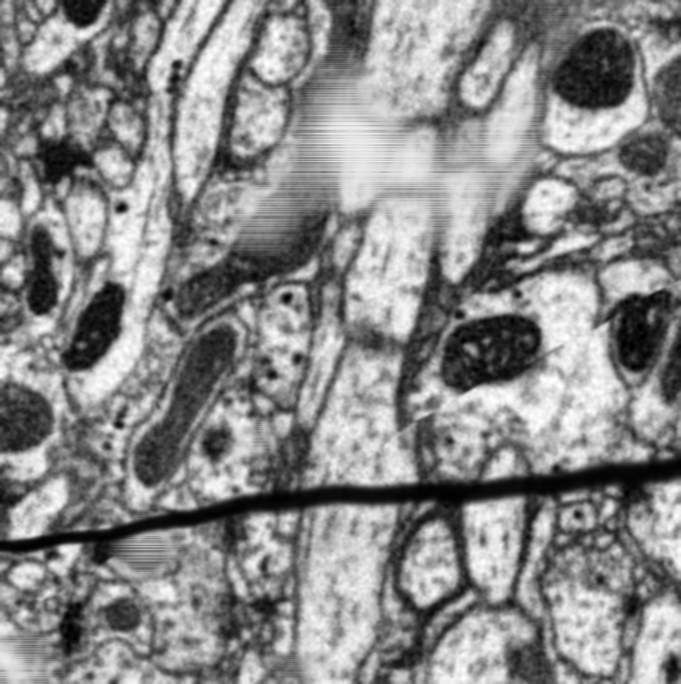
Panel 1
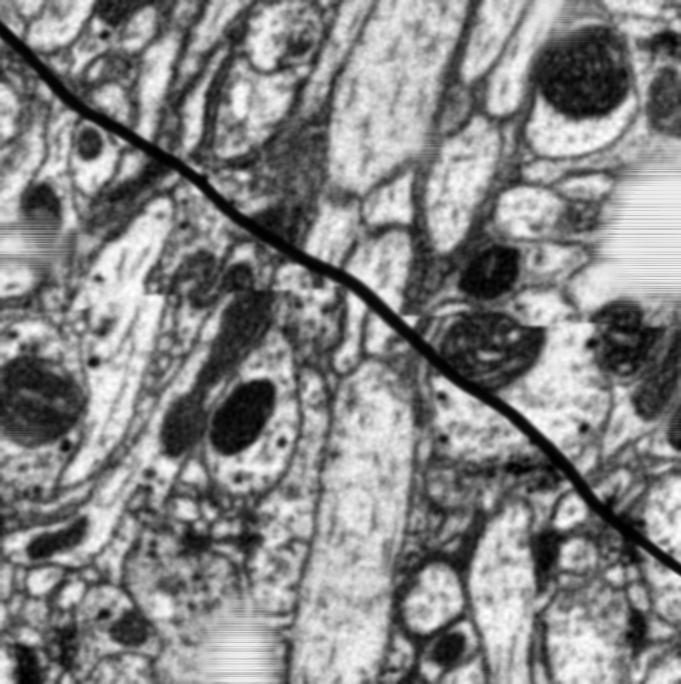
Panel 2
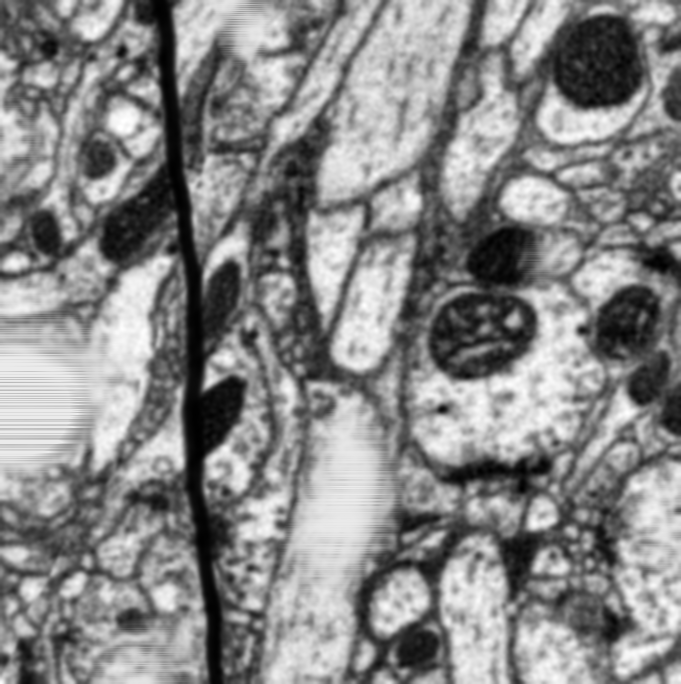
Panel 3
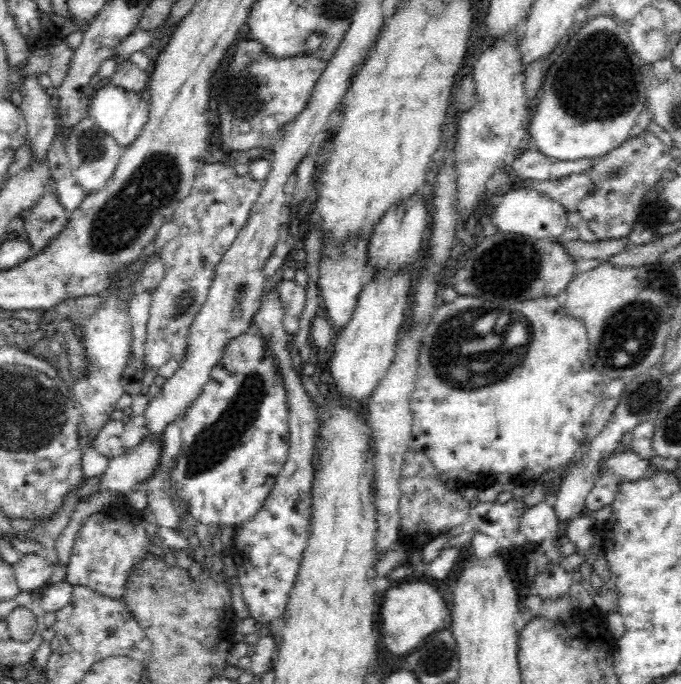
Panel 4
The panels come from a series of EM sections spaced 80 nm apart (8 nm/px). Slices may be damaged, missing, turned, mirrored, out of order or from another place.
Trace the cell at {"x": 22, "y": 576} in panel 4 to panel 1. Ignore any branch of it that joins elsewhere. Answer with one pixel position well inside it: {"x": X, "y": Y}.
{"x": 28, "y": 576}

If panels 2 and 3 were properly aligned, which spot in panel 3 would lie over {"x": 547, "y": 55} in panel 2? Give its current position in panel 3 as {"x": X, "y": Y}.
{"x": 562, "y": 39}

